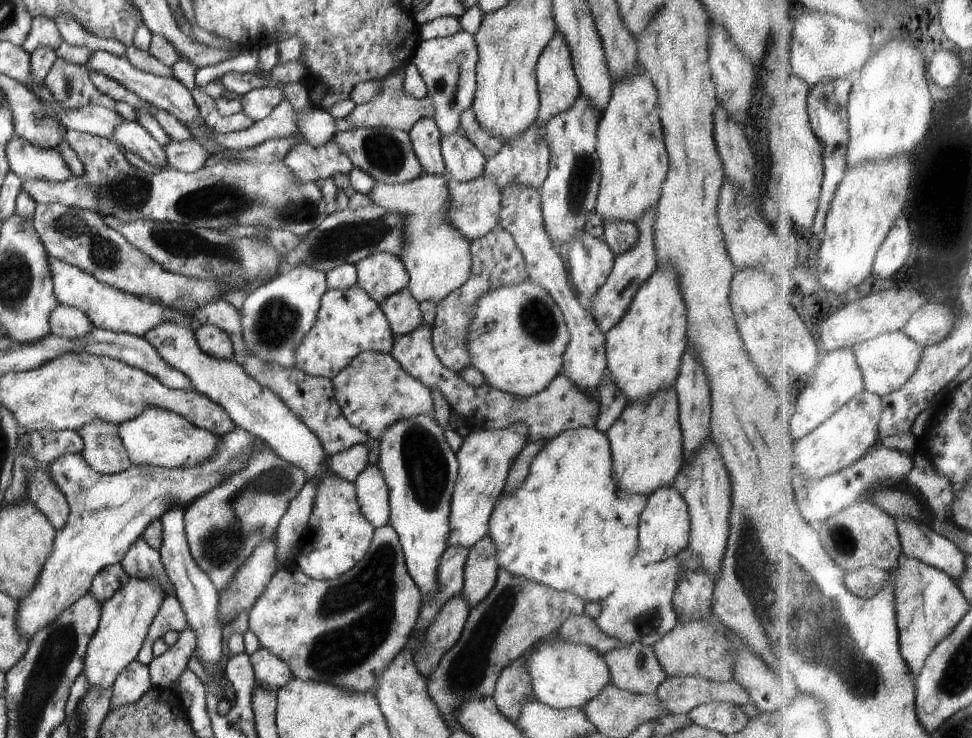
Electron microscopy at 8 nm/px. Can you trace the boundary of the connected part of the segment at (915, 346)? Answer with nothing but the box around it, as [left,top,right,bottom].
[848,330,925,397]

